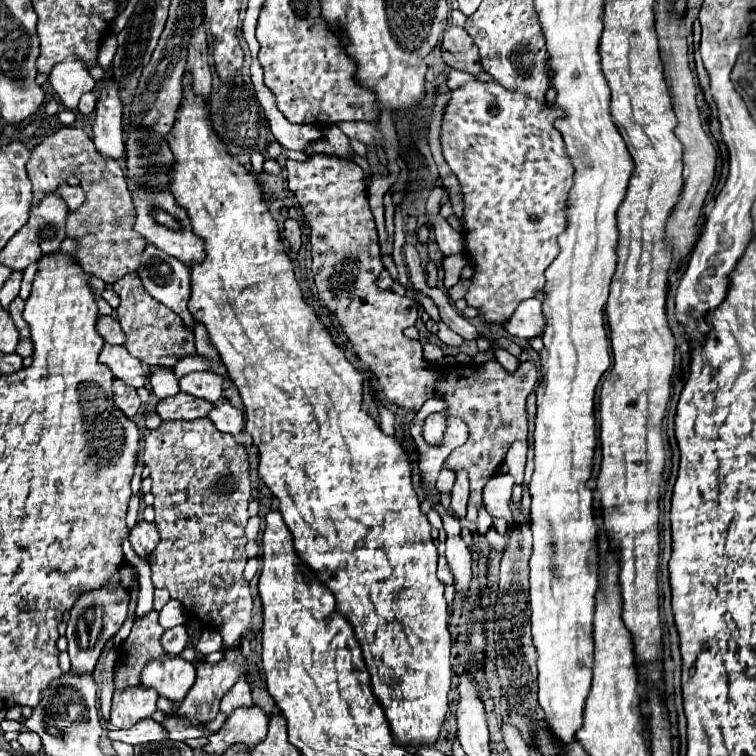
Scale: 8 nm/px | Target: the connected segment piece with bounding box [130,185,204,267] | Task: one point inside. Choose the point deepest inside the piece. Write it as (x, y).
(179, 241)

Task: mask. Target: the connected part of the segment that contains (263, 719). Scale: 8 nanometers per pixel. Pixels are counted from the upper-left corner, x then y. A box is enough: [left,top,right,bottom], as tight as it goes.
[202,707,268,755]

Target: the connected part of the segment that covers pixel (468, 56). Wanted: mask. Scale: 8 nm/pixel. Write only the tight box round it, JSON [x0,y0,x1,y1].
[442,25,482,75]

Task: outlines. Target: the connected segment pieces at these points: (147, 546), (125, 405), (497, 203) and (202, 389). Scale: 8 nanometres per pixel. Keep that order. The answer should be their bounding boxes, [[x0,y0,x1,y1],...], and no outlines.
[[130,521,160,559],[114,379,140,417],[440,81,574,325],[180,371,224,403]]

